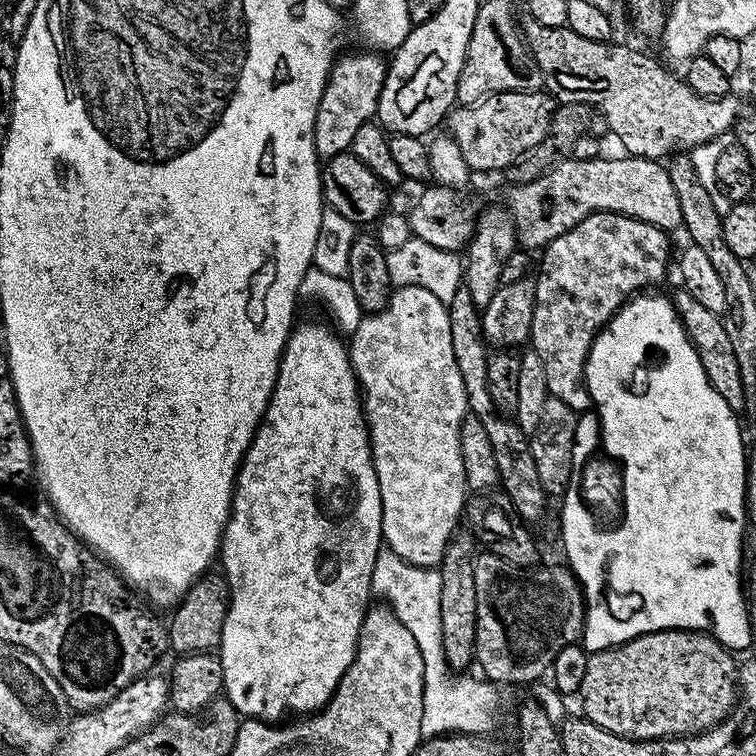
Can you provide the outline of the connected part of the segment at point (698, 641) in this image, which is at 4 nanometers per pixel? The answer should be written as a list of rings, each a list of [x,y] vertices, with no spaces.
[[[668,628],[665,632],[647,632],[633,640],[615,644],[601,652],[593,652],[586,662],[586,672],[582,677],[578,699],[584,707],[583,715],[590,722],[594,722],[602,730],[627,740],[662,740],[670,736],[690,736],[698,732],[705,732],[729,716],[738,703],[738,660],[733,653],[717,642],[713,636],[703,632],[690,632],[683,628]]]

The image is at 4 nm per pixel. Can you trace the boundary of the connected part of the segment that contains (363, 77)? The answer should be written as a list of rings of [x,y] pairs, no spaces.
[[[345,51],[333,64],[326,86],[320,90],[318,110],[312,114],[312,149],[321,161],[349,151],[354,142],[354,134],[376,115],[388,66],[379,51],[363,51]]]

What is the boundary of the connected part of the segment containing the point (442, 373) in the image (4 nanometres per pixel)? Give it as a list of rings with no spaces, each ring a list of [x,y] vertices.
[[[406,284],[400,287],[397,287],[393,291],[392,295],[389,298],[388,305],[378,313],[372,315],[365,315],[364,319],[361,320],[359,326],[356,328],[356,331],[351,333],[350,336],[350,355],[352,358],[352,369],[356,372],[356,378],[360,385],[360,391],[362,393],[362,407],[364,410],[364,419],[368,425],[368,438],[372,442],[372,465],[374,470],[378,474],[378,486],[380,487],[380,493],[382,494],[382,530],[384,531],[382,540],[386,547],[390,551],[393,551],[394,554],[400,559],[404,559],[407,564],[413,564],[415,567],[420,568],[433,568],[435,569],[437,565],[440,564],[444,551],[447,548],[447,544],[451,542],[453,533],[457,531],[458,525],[456,523],[461,523],[462,513],[466,508],[466,485],[464,482],[464,463],[462,462],[462,454],[460,453],[460,424],[464,420],[465,416],[469,415],[469,408],[467,404],[466,396],[466,387],[463,386],[461,371],[458,370],[458,365],[454,360],[454,351],[453,343],[450,338],[450,318],[448,317],[448,305],[438,302],[438,298],[434,298],[434,294],[430,294],[430,290],[426,290],[422,286],[417,284]]]

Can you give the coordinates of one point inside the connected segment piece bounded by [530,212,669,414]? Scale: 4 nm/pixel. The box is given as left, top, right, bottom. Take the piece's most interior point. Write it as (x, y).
(586, 276)

